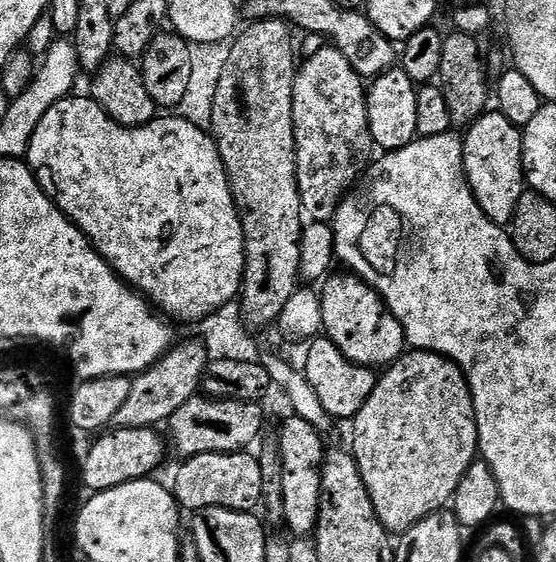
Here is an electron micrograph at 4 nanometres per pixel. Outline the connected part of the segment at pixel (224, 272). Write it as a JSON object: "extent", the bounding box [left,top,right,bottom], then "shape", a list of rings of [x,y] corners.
{"extent":[28,98,245,320],"shape":[[[76,98],[58,101],[42,117],[28,141],[28,166],[54,197],[56,206],[112,264],[112,270],[153,308],[176,319],[207,320],[241,294],[245,269],[244,220],[215,138],[177,117],[157,117],[145,127],[124,127],[115,123],[95,98]]]}

